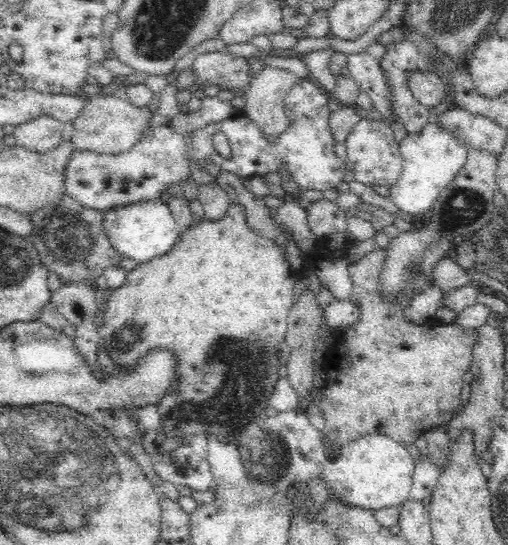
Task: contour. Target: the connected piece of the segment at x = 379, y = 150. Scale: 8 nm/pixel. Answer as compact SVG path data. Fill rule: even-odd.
M365 114L354 125L349 133L346 143L348 153L347 164L354 172L355 181L365 185L383 185L393 187L403 169L403 158L400 152L400 145L393 136L390 124L377 115Z

